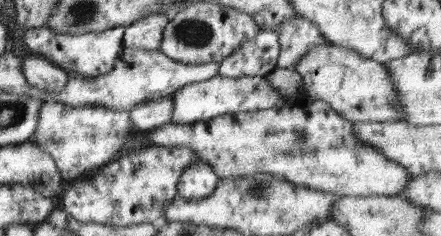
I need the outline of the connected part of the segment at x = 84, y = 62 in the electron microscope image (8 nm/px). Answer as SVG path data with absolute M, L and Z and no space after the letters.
M44 25L26 30L22 42L34 55L44 57L71 75L99 76L108 73L114 67L117 53L123 48L125 28L125 26L118 26L106 31L84 33L83 35L65 35L56 33Z

